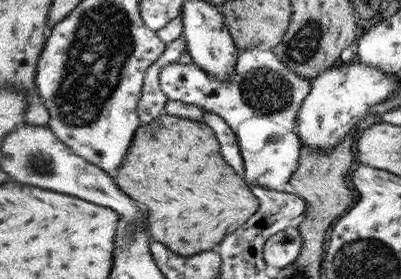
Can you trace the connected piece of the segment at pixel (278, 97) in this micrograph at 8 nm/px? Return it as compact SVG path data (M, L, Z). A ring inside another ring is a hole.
M264 46L239 50L236 72L223 79L213 77L204 67L172 62L159 71L159 84L167 100L199 105L220 115L236 133L245 152L245 180L275 191L283 191L296 172L301 156L300 109L312 90L312 80L285 66L275 51Z

